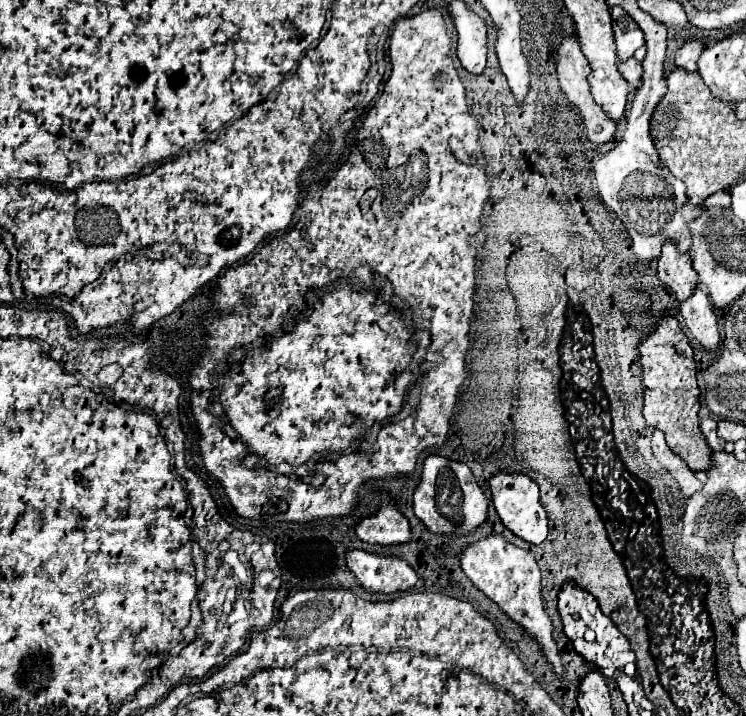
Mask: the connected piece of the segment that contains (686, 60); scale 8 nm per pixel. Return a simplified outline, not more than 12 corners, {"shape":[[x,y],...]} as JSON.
{"shape":[[686,42],[676,52],[676,66],[696,72],[702,44]]}

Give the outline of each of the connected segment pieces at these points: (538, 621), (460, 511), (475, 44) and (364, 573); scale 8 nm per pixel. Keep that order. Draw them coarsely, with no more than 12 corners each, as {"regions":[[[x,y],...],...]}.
{"regions":[[[502,534],[468,544],[472,584],[564,674],[534,556]],[[424,458],[414,514],[466,536],[488,498],[464,462]],[[452,4],[462,66],[486,66],[486,24],[466,4]],[[350,550],[348,568],[372,592],[408,590],[414,568],[396,556]]]}

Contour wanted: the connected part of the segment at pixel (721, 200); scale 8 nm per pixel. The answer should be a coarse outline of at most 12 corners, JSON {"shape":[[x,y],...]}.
{"shape":[[716,192],[706,198],[708,206],[730,206],[728,192]]}

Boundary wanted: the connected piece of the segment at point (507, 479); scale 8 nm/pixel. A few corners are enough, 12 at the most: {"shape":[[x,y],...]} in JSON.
{"shape":[[520,470],[490,478],[506,528],[540,544],[548,518],[538,484]]}

